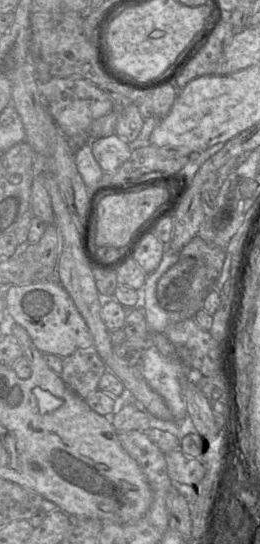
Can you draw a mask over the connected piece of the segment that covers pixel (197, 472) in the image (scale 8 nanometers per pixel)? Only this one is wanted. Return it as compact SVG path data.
M180 449L164 454L167 472L173 484L194 486L205 476L206 469L200 458L186 456Z

